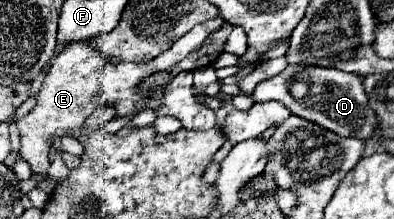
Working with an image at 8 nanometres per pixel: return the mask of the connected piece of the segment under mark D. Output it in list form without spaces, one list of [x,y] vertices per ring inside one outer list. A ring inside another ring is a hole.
[[[288,65],[282,73],[260,81],[254,87],[252,93],[254,101],[280,101],[284,103],[294,115],[314,121],[338,135],[354,135],[358,139],[370,139],[376,135],[378,125],[374,119],[374,111],[370,111],[370,105],[366,103],[364,87],[362,87],[362,77],[354,73],[344,73],[340,69],[330,69],[330,67],[304,67],[304,65]],[[294,81],[306,83],[306,95],[302,99],[296,99],[290,91]]]

